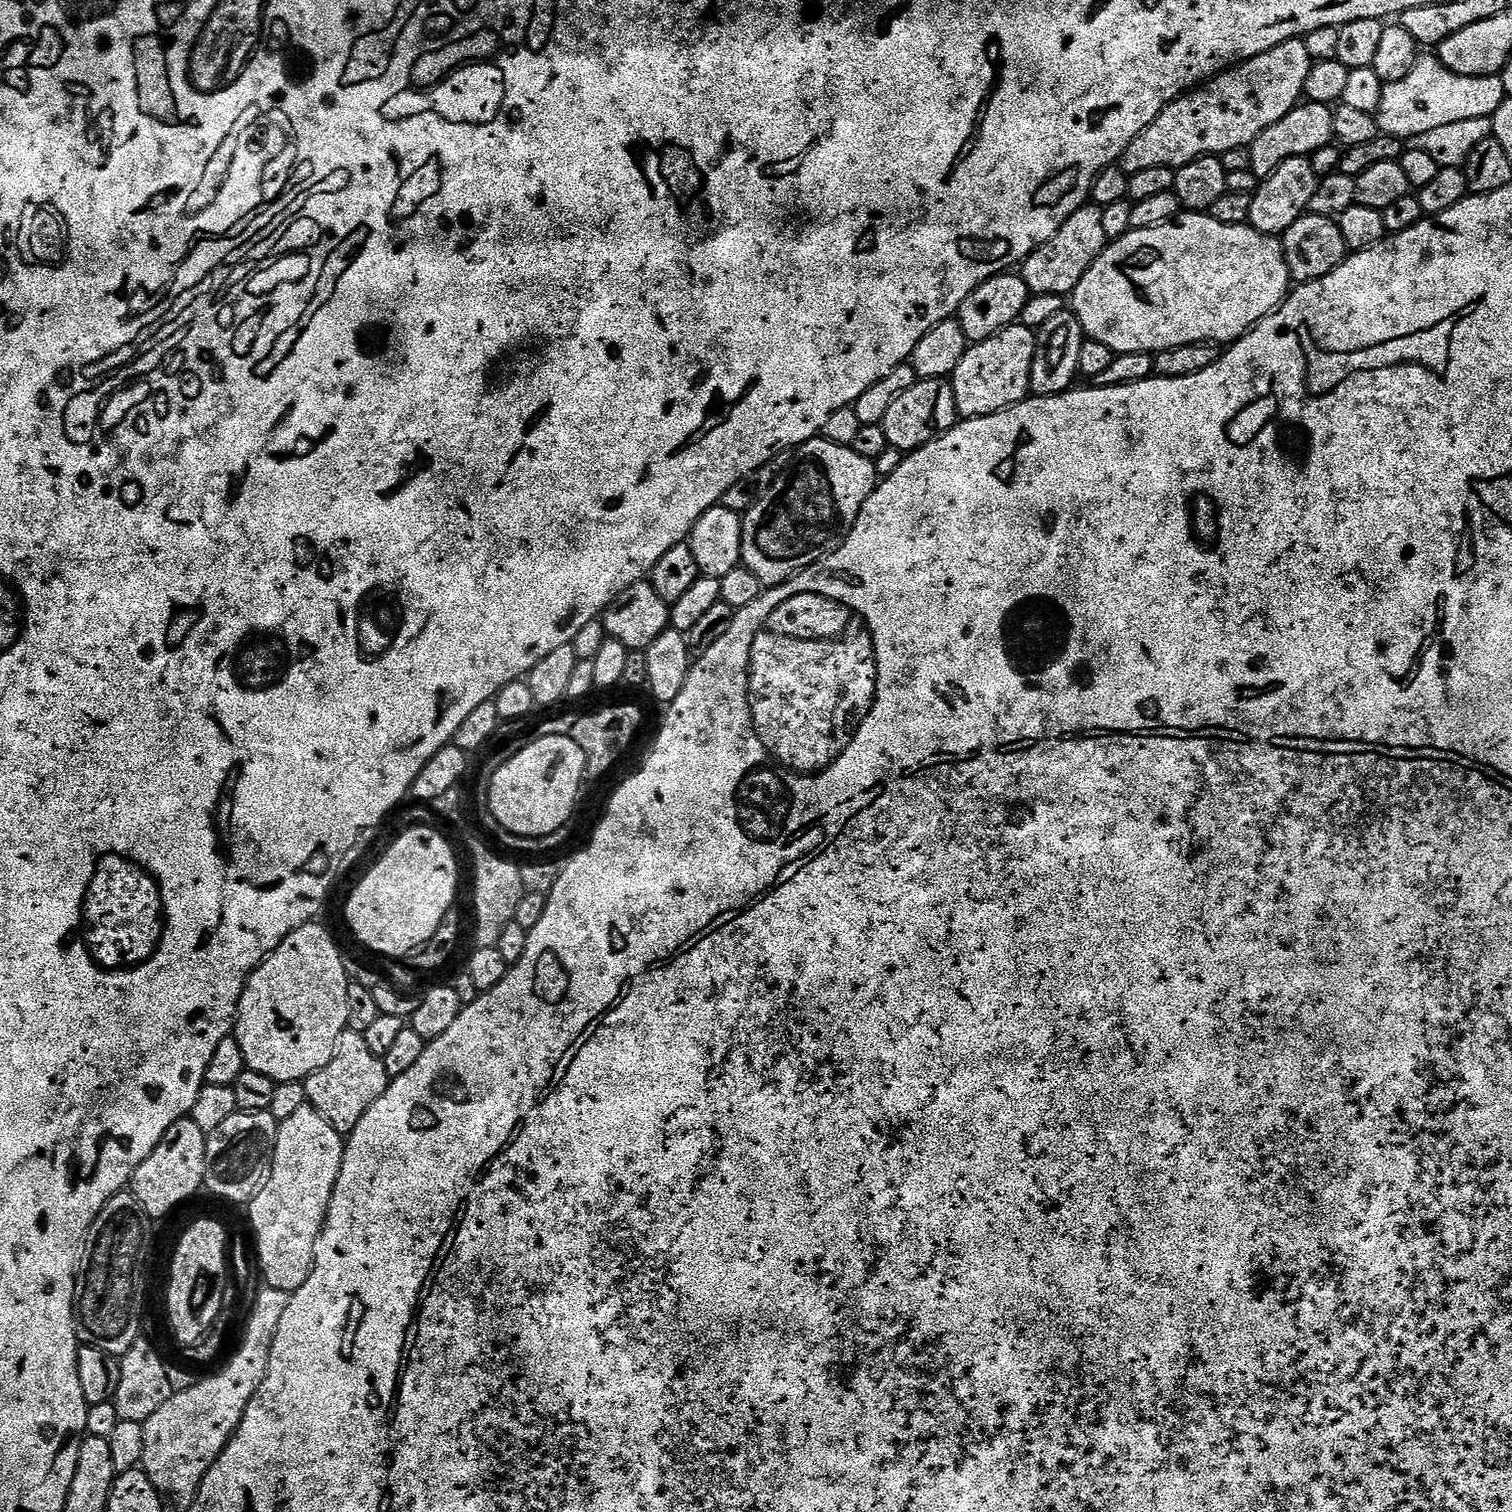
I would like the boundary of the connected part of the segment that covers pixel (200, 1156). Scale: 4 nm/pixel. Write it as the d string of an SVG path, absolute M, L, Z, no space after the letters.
M190 1118L174 1122L174 1126L166 1130L162 1142L154 1146L150 1158L146 1158L146 1162L142 1162L138 1170L134 1170L130 1185L131 1195L139 1194L140 1200L144 1200L145 1208L152 1213L167 1212L200 1182L204 1159L203 1144L207 1141L208 1133L202 1130L202 1126L198 1126L198 1122Z

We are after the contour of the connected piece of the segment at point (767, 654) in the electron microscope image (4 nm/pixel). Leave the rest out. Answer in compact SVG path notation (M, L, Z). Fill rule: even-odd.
M762 638L756 644L755 653L748 658L748 701L754 730L773 760L797 774L815 774L840 757L836 753L836 658L820 664L820 678L794 676L808 670L796 670L792 660L778 660L792 658L790 648L790 642L778 638Z

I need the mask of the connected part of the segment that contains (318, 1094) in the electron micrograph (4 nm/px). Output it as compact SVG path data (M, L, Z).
M346 1031L338 1038L334 1058L303 1081L308 1095L308 1104L317 1108L321 1114L337 1128L341 1134L350 1134L358 1126L362 1114L382 1098L390 1083L390 1077L383 1059L370 1050L363 1032Z

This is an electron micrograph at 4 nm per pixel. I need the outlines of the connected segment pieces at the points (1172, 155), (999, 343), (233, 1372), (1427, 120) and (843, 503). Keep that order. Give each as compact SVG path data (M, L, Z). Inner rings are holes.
M1297 38L1282 42L1274 50L1266 50L1239 66L1224 69L1220 75L1164 107L1162 114L1124 151L1124 171L1131 174L1153 166L1177 169L1199 156L1220 156L1235 148L1247 149L1262 130L1286 118L1301 103L1313 63L1303 39Z
M1017 322L969 346L962 362L958 362L958 370L954 370L950 377L957 413L964 418L989 416L1029 399L1037 343L1037 333Z
M261 1287L251 1305L248 1325L244 1328L244 1341L232 1356L232 1361L221 1372L197 1382L193 1388L173 1391L169 1400L155 1414L145 1420L144 1458L142 1470L161 1493L173 1496L181 1506L196 1498L200 1483L212 1469L212 1464L224 1452L224 1447L242 1422L246 1406L264 1382L268 1373L270 1350L278 1334L278 1322L286 1314L289 1293Z
M1424 54L1402 82L1384 85L1378 123L1383 135L1411 138L1438 126L1466 122L1466 118L1490 118L1505 99L1504 81L1499 75L1463 76L1447 68L1435 55Z
M823 438L807 440L795 456L796 461L790 464L792 481L761 518L756 544L770 559L803 570L840 547L856 524L866 498L876 489L878 473L875 463L862 458L851 446Z

